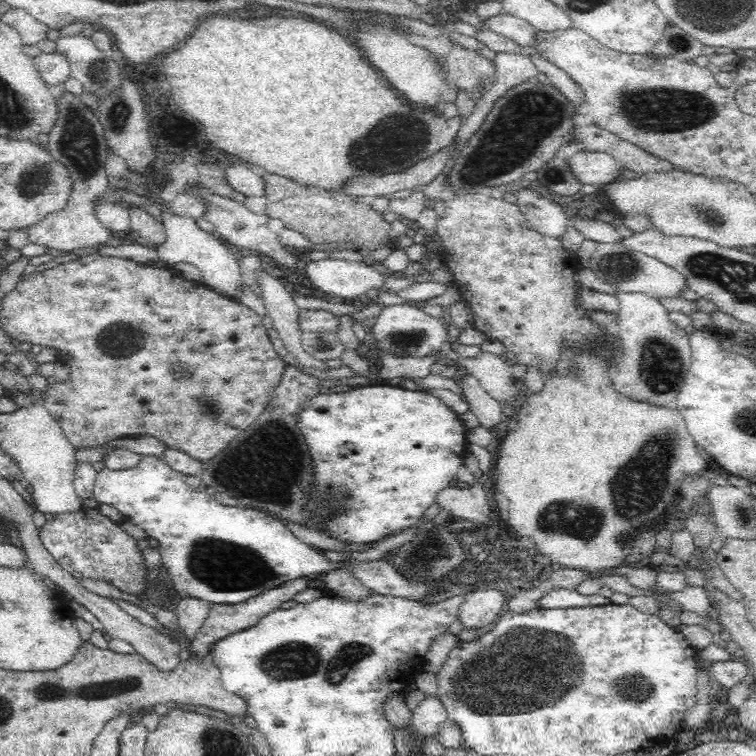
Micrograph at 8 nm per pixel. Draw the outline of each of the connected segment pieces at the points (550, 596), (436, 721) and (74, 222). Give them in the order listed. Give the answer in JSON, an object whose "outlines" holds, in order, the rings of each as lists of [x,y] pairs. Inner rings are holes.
{"outlines":[[[[561,586],[550,588],[546,594],[543,594],[538,601],[540,609],[546,608],[578,608],[586,606],[605,605],[610,602],[610,598],[606,598],[600,594],[594,596],[582,596],[577,590],[566,590]]],[[[427,695],[417,703],[411,715],[412,728],[421,736],[430,736],[439,732],[439,726],[447,721],[447,710],[440,697]]],[[[64,83],[49,85],[49,91],[56,101],[56,114],[47,132],[49,153],[68,167],[70,178],[73,178],[73,193],[70,195],[66,208],[60,213],[50,214],[31,227],[29,242],[42,244],[48,248],[63,249],[66,252],[88,252],[99,245],[104,245],[111,233],[95,218],[92,201],[108,188],[106,172],[107,140],[105,130],[94,115],[92,108],[86,106],[80,94],[72,94],[64,87]]]]}

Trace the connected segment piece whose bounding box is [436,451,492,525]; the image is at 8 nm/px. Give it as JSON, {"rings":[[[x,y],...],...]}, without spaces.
{"rings":[[[467,451],[462,463],[474,476],[474,484],[468,488],[445,488],[438,493],[436,501],[453,516],[474,522],[475,525],[488,524],[492,509],[488,504],[488,492],[482,483],[484,472],[480,461],[473,453]]]}

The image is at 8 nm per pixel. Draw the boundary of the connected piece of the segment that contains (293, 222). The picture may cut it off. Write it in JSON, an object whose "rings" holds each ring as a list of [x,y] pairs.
{"rings":[[[263,173],[265,180],[265,196],[267,198],[266,213],[272,218],[282,220],[284,226],[300,233],[308,244],[346,244],[356,250],[376,250],[396,241],[390,238],[392,223],[384,216],[387,212],[379,212],[372,204],[360,202],[356,196],[344,194],[340,190],[330,190],[314,184],[302,183],[288,178],[286,175]]]}

